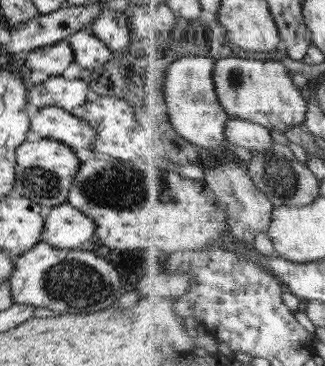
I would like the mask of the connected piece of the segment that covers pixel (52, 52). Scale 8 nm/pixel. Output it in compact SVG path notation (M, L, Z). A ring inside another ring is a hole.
M59 41L28 51L24 65L28 70L39 70L51 76L62 76L66 66L73 62L72 48L66 41Z

